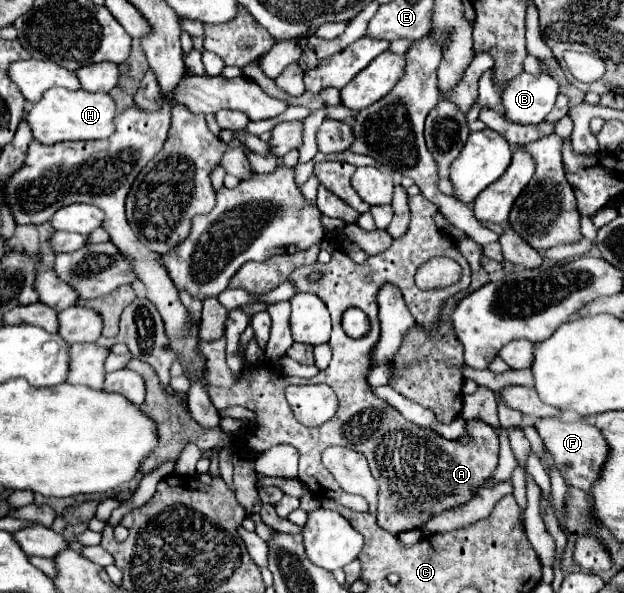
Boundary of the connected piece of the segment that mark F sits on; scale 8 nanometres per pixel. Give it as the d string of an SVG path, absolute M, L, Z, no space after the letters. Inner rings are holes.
M540 418L534 422L544 446L554 458L554 466L566 476L566 484L588 490L592 488L592 480L596 480L596 472L600 472L600 464L604 464L604 436L600 436L596 426L584 422L562 422L560 418Z

